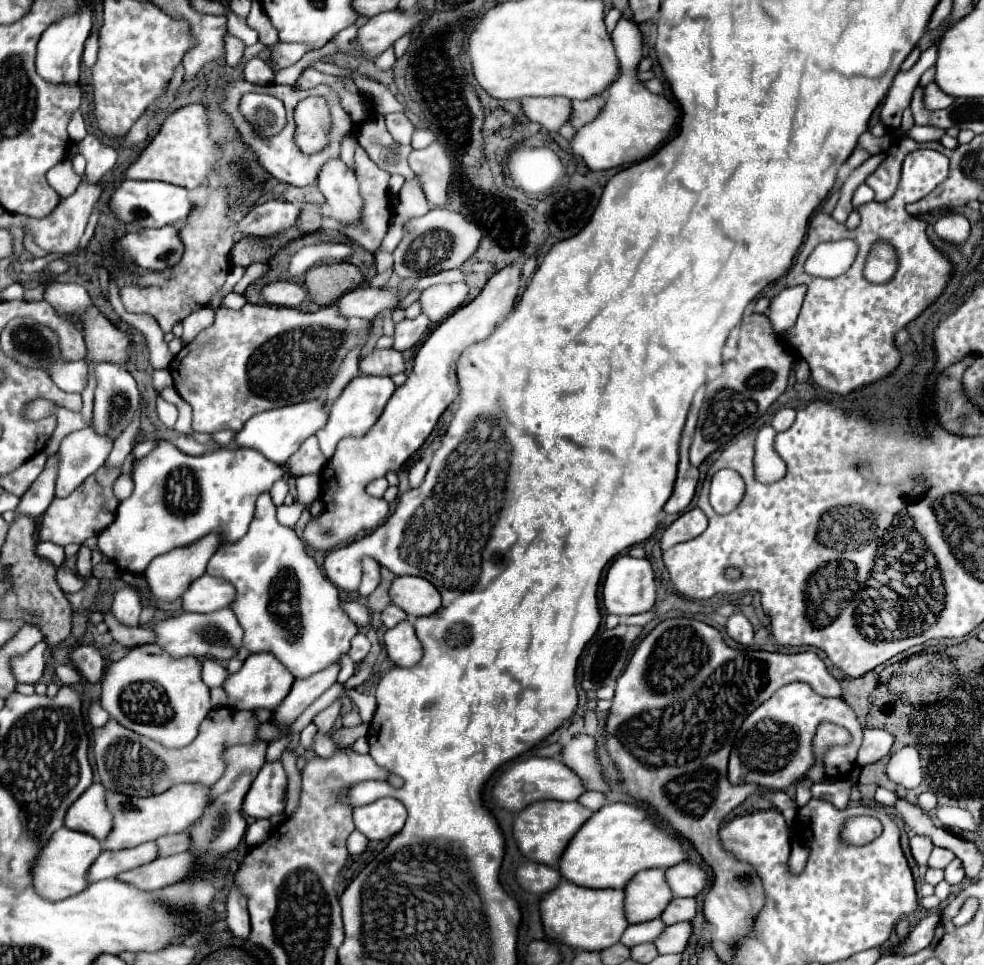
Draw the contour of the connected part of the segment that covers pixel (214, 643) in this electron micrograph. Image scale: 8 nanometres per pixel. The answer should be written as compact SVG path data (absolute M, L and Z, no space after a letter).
M231 608L217 610L215 614L191 614L181 612L175 618L169 618L155 626L157 644L169 652L173 658L181 656L195 656L195 658L215 658L215 660L229 660L237 654L243 640L243 628L239 626L235 614L231 614Z

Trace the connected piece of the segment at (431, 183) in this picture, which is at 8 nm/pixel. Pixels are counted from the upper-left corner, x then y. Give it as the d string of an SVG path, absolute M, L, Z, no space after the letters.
M431 144L409 154L409 166L417 174L423 194L431 204L445 204L445 188L451 178L451 162L441 144Z

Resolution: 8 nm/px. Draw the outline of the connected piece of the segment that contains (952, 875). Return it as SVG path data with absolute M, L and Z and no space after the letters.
M955 858L955 860L945 868L945 880L947 880L949 884L959 884L959 882L963 882L963 878L965 878L965 872L963 872L961 860Z

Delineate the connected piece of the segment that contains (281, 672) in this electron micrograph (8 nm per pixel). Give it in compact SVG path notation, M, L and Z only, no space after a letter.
M259 652L259 654L249 654L241 670L227 676L223 690L229 696L229 706L235 710L255 710L255 708L275 710L283 702L285 694L291 690L293 680L295 678L283 668L283 664L273 654Z

